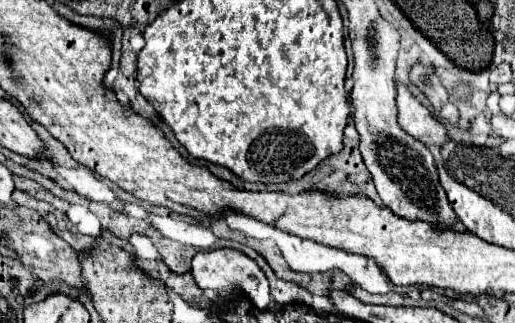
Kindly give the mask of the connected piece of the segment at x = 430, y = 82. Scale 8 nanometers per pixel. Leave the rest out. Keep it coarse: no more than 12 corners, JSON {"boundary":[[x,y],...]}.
{"boundary":[[414,63],[410,81],[442,121],[458,123],[458,109],[432,67]]}

